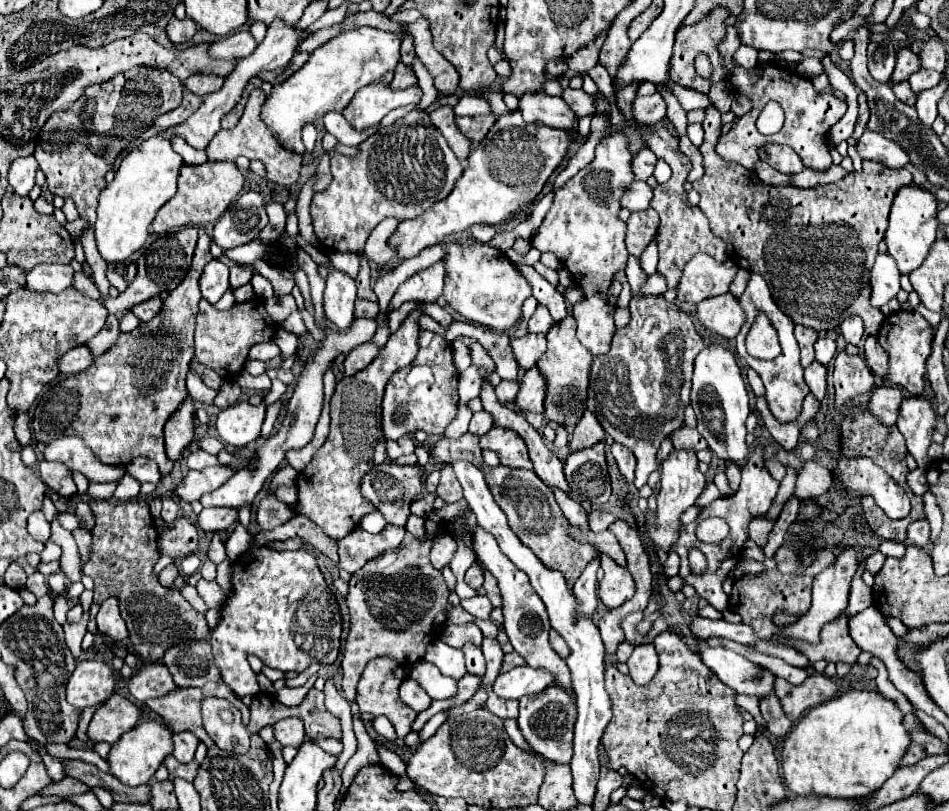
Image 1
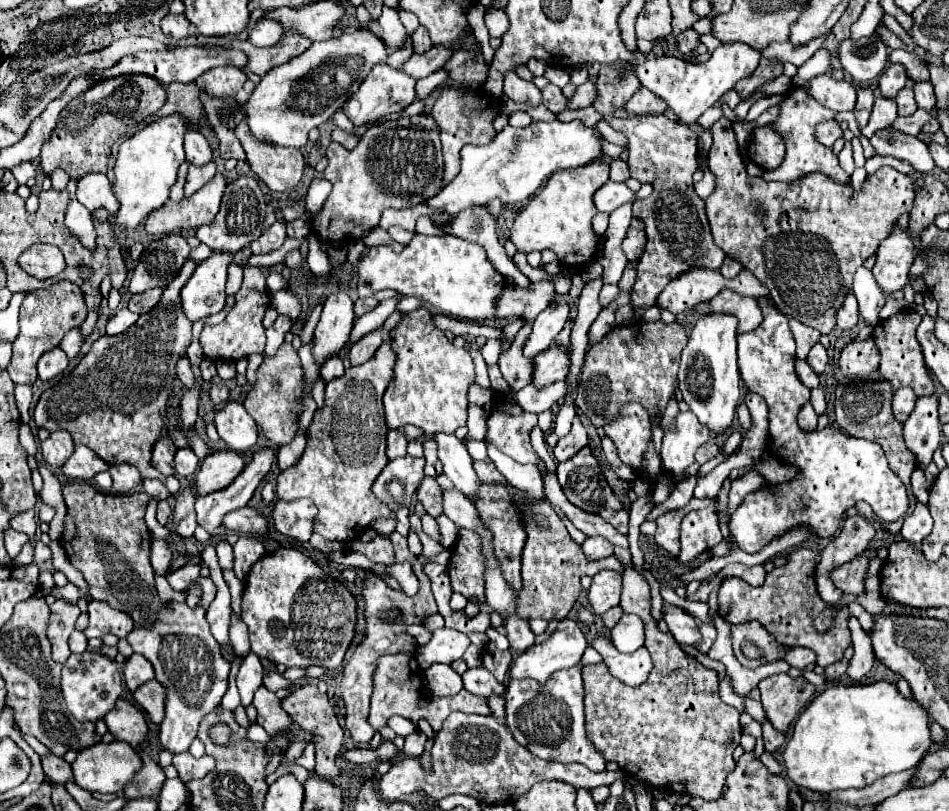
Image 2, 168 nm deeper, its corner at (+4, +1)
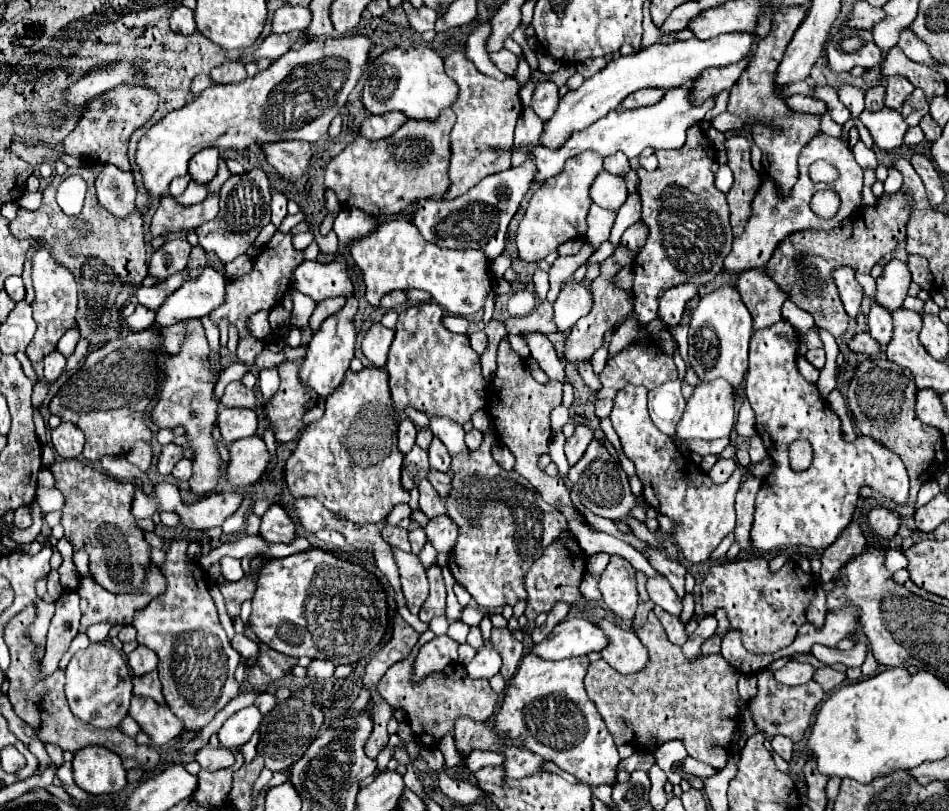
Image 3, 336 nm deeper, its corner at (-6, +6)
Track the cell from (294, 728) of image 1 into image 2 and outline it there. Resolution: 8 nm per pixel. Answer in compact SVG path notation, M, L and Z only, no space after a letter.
M264 685L254 693L252 705L258 711L256 723L262 725L270 735L276 735L276 733L282 733L282 731L290 731L292 729L292 719L280 707L280 699L276 697L276 693L268 691Z

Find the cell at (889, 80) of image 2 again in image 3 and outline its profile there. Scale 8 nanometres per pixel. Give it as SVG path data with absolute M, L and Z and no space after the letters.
M892 76L892 78L886 78L886 106L892 108L892 110L900 110L904 100L912 94L914 86L902 78L902 76Z

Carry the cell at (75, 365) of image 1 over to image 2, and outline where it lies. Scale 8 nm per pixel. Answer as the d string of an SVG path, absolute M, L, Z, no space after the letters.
M60 347L48 351L48 353L42 355L40 361L38 361L38 377L44 379L44 381L56 377L58 373L62 373L62 371L68 367L68 361L70 361L70 359L64 355L64 351L62 351Z

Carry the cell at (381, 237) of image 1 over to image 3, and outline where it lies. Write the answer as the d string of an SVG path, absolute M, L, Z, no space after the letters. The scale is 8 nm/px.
M454 50L446 56L446 74L458 84L460 94L456 106L452 106L456 118L456 124L452 128L450 140L452 140L452 160L450 160L450 180L452 186L444 194L446 198L456 198L466 194L472 186L480 182L480 178L488 174L496 174L502 170L508 170L512 166L510 162L510 150L514 140L514 128L516 120L522 112L522 102L518 96L520 84L512 78L498 82L496 78L484 76L476 70L476 66L460 52Z

